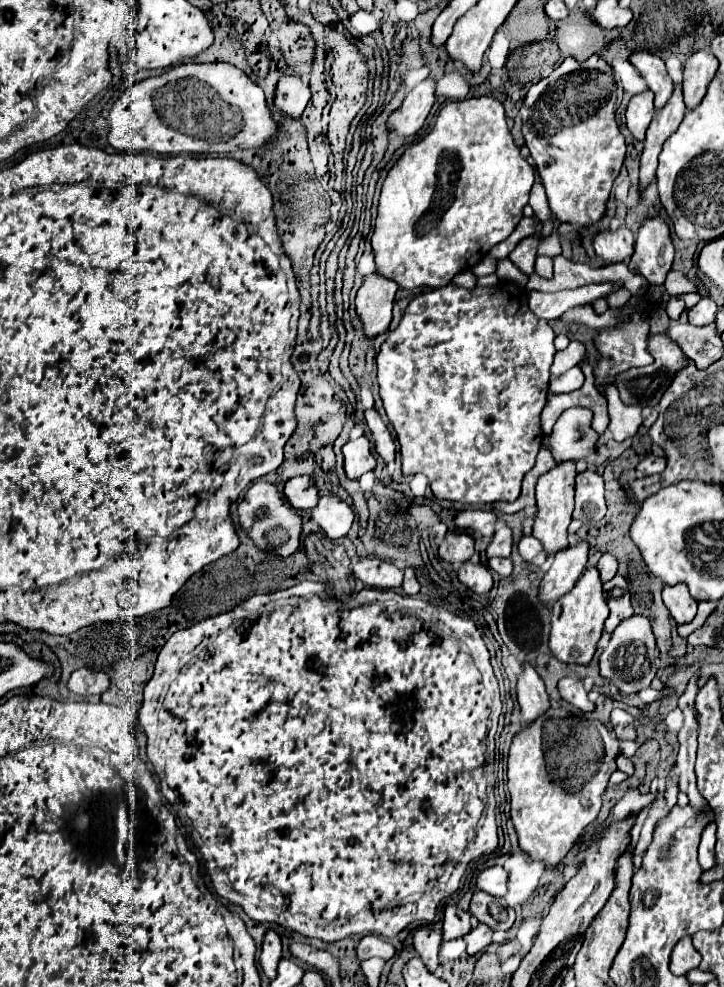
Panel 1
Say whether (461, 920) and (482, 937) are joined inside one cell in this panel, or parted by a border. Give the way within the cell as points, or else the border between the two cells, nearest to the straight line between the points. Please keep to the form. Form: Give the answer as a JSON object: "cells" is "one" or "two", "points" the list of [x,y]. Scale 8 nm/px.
{"cells":"two","points":[[463,938],[475,926],[475,922]]}

